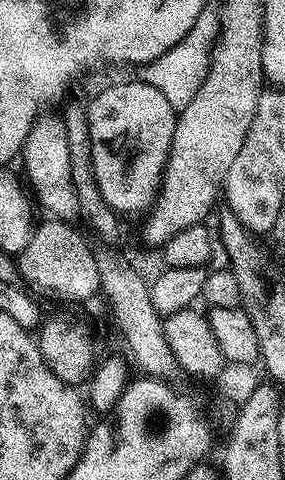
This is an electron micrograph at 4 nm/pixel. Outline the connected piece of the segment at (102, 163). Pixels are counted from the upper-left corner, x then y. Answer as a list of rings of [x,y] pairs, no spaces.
[[[132,78],[132,83],[115,83],[112,87],[103,87],[91,99],[85,108],[88,127],[88,141],[92,147],[92,171],[95,174],[97,189],[107,207],[111,207],[120,216],[139,215],[154,208],[163,185],[163,174],[167,169],[167,158],[173,145],[177,112],[164,95],[153,85],[142,79]]]

